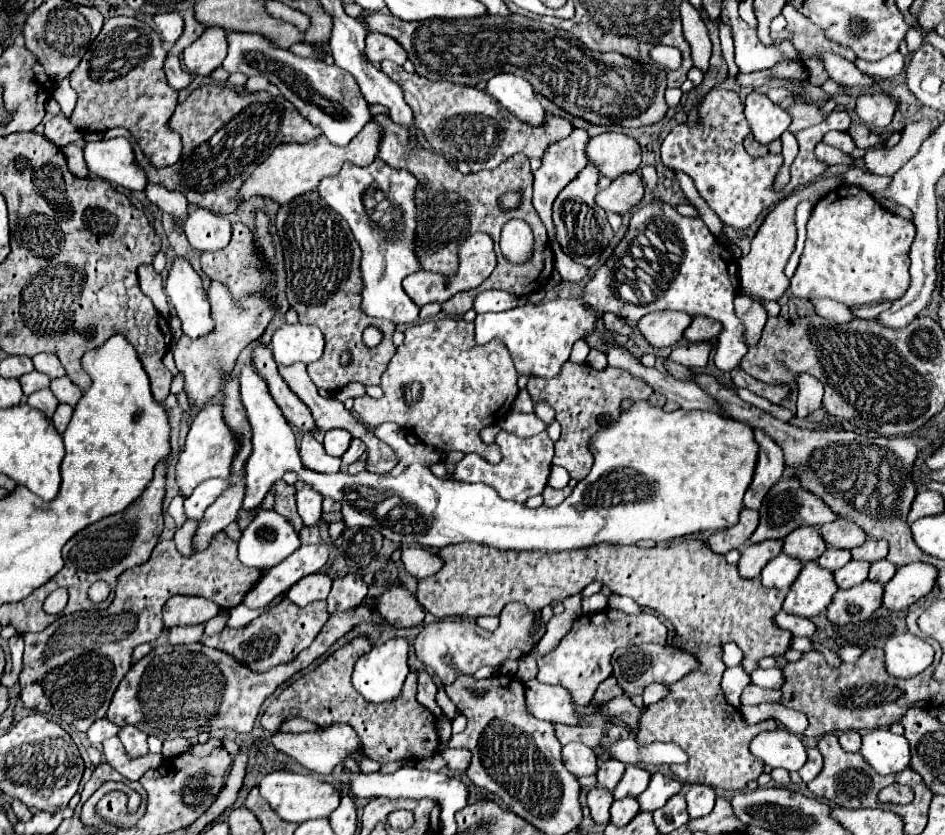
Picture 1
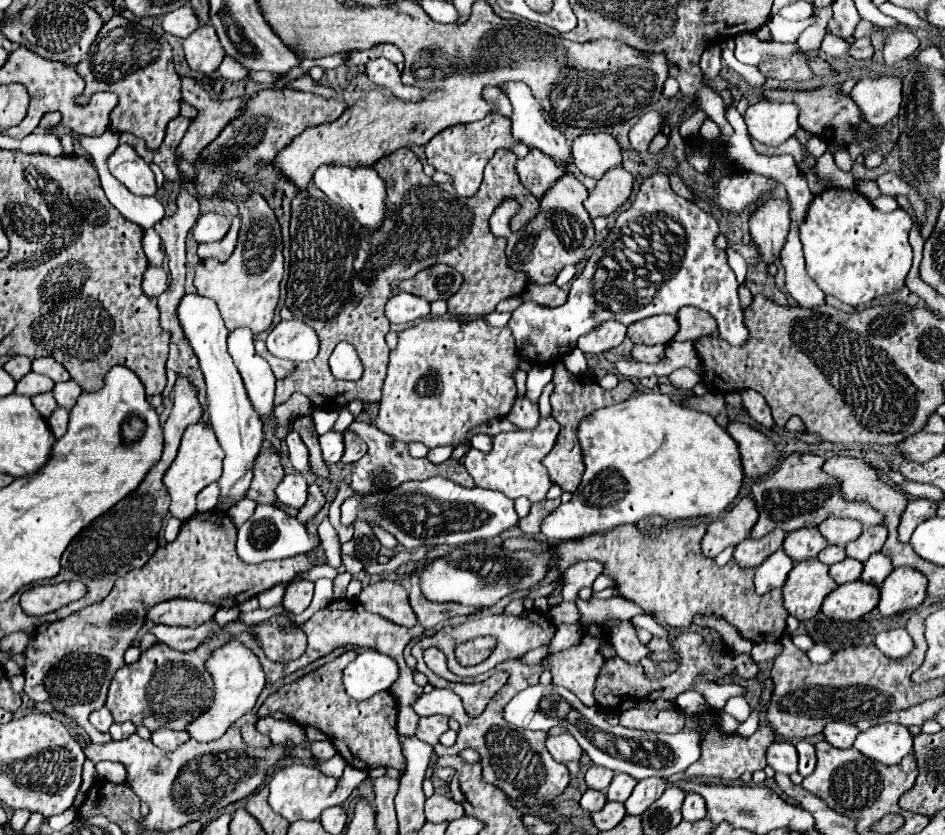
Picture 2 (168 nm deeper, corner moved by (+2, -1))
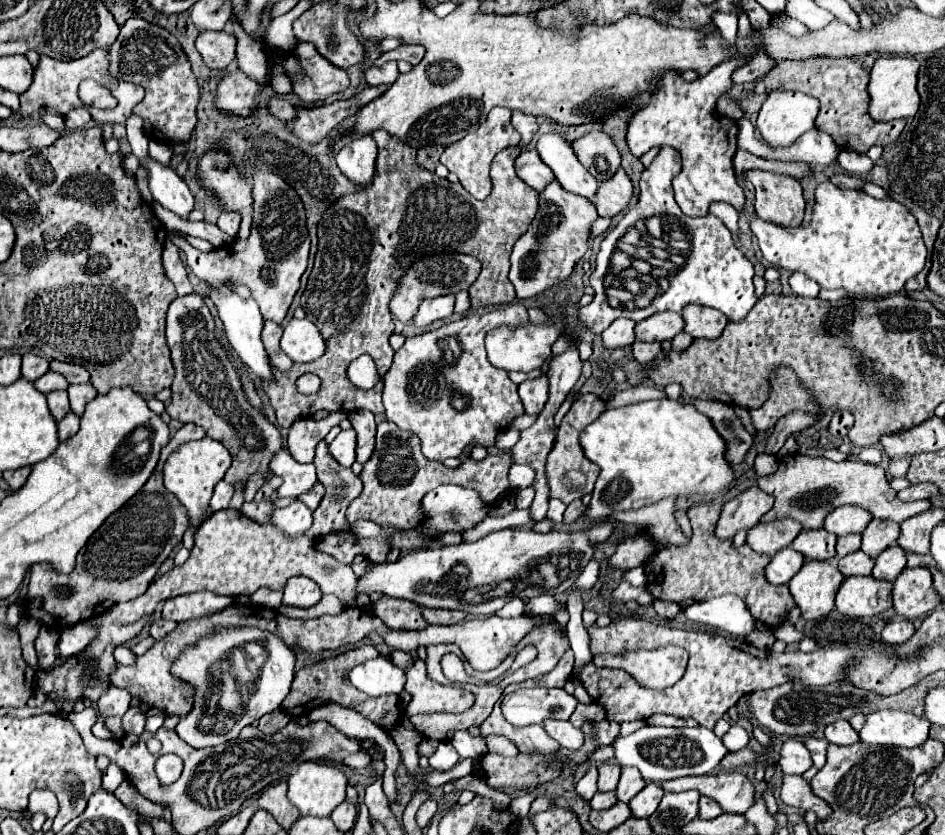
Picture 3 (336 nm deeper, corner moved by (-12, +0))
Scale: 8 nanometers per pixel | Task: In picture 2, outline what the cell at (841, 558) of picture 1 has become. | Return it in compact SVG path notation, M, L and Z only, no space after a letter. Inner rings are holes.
M827 545L819 557L817 557L821 563L825 565L833 565L833 563L839 563L845 559L845 547L837 547L837 545Z

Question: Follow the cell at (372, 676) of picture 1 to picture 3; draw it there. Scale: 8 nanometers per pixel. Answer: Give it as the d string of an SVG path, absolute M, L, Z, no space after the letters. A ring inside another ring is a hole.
M379 654L377 658L355 666L349 672L349 680L367 696L401 694L405 686L405 670L387 660L387 656Z

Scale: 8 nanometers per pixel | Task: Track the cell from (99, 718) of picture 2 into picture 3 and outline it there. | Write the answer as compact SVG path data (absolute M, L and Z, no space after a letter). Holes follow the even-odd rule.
M111 686L111 688L99 698L99 702L97 702L99 714L101 714L103 718L107 718L107 716L119 716L119 718L121 718L121 716L127 712L129 702L131 702L129 692L123 692L121 688Z

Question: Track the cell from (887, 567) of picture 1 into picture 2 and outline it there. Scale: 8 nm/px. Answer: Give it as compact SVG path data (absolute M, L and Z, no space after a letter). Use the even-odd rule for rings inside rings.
M875 553L869 557L869 561L865 563L865 569L861 573L861 579L867 581L867 583L873 583L877 587L883 585L885 577L893 571L893 565L891 565L891 559L885 557L883 553Z

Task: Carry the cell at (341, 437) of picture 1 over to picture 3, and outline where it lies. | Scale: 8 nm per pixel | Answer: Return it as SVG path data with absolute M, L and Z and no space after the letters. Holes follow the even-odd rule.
M343 430L335 436L335 440L329 444L331 456L345 468L349 468L355 462L355 430Z

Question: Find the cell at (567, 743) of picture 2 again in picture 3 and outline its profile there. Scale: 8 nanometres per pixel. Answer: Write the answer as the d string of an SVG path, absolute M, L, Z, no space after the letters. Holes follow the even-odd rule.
M547 720L547 724L543 726L547 730L547 734L551 738L555 738L563 748L575 752L583 746L585 738L583 738L583 732L575 726L571 726L569 722L563 722L563 720Z

